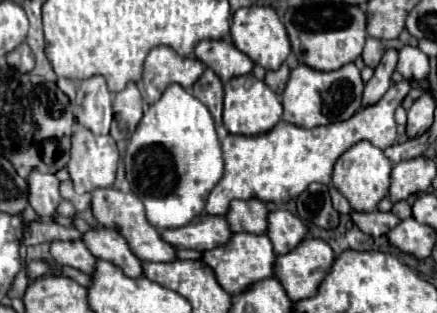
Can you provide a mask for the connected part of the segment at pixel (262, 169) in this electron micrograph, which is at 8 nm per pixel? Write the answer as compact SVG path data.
M401 80L393 84L377 104L361 108L349 120L333 122L327 126L301 128L281 120L273 130L259 136L227 134L227 138L221 142L225 172L207 198L207 206L205 206L207 214L223 216L229 208L229 202L235 198L239 200L257 198L261 202L283 204L287 200L297 198L313 182L329 184L335 160L347 148L351 148L361 140L369 140L373 146L381 150L389 148L395 142L395 130L397 130L397 124L393 118L395 108L403 102L409 90L411 90L411 84L407 80Z

